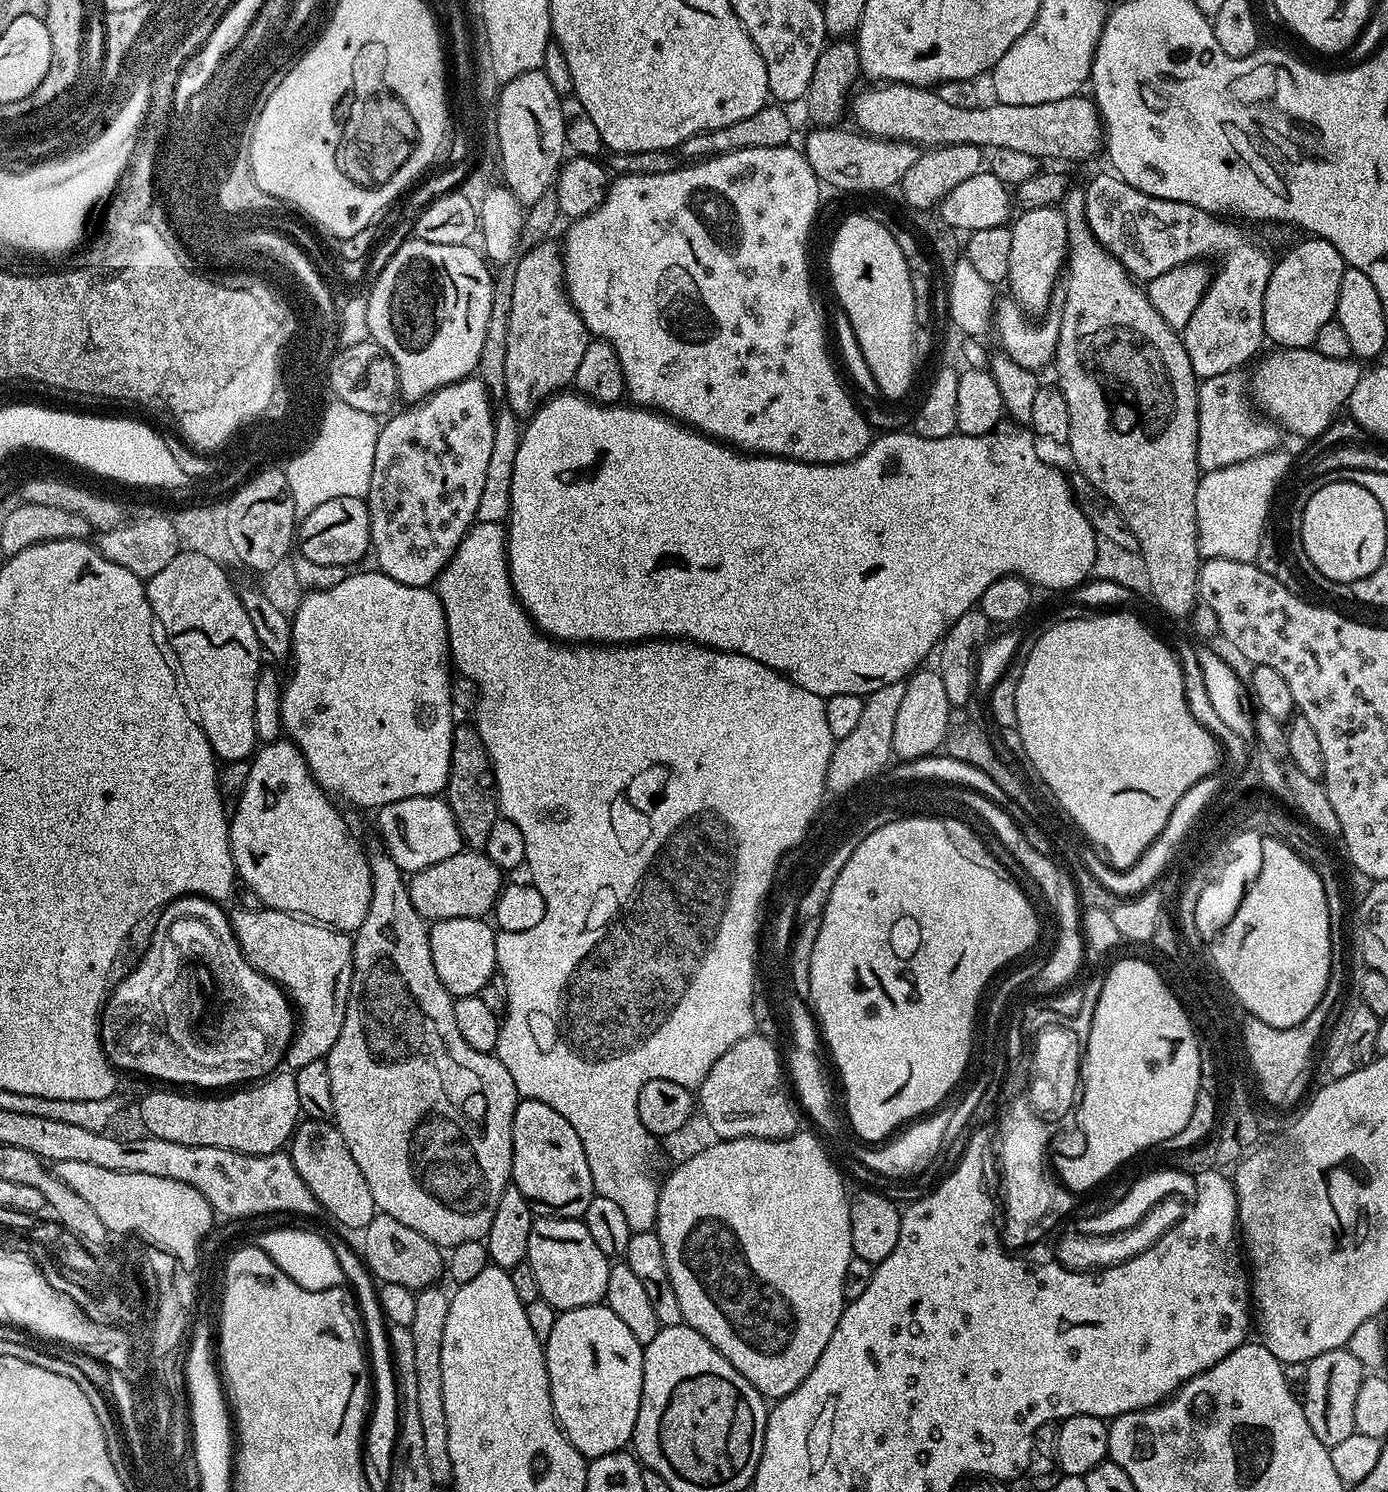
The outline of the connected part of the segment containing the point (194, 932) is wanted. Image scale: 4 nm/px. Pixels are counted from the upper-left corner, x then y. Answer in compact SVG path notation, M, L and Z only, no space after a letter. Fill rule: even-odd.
M186 896L172 901L159 913L160 921L152 932L152 941L144 952L144 957L136 964L136 969L111 989L107 997L107 1007L100 1014L100 1042L104 1046L104 1053L108 1055L113 1068L128 1072L141 1072L144 1076L153 1076L156 1080L169 1080L169 1085L197 1084L200 1090L220 1090L223 1084L240 1086L245 1082L256 1082L269 1074L275 1073L281 1067L284 1055L288 1053L294 1035L294 1009L288 996L273 980L267 980L258 970L254 970L246 962L242 950L238 946L236 936L232 932L232 925L226 912L219 903L206 900L202 896Z

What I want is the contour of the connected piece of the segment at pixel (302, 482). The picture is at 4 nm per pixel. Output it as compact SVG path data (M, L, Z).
M332 402L328 409L323 409L310 443L301 447L292 456L293 460L282 468L294 498L297 517L310 514L314 506L322 506L322 502L330 502L330 498L367 497L370 470L374 470L374 446L378 446L379 433L377 417L366 414L366 410L354 410L354 406L339 402Z

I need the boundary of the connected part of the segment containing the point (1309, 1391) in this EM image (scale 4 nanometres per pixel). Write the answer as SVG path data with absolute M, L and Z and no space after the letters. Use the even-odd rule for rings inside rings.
M1347 1347L1326 1350L1318 1354L1318 1358L1308 1361L1307 1366L1308 1373L1302 1395L1306 1422L1310 1422L1310 1430L1314 1430L1314 1438L1318 1438L1318 1442L1322 1442L1331 1449L1357 1431L1354 1426L1354 1402L1358 1399L1358 1390L1362 1386L1366 1370L1362 1362L1358 1362L1358 1358L1354 1358L1354 1354L1348 1352Z

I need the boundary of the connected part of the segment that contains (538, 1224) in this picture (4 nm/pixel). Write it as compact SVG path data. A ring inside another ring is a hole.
M557 1216L533 1219L526 1262L530 1270L534 1270L540 1299L550 1302L552 1308L569 1312L572 1308L585 1308L603 1301L610 1260L598 1250L594 1238L590 1238L590 1230L586 1230L583 1219Z

